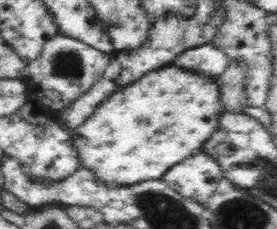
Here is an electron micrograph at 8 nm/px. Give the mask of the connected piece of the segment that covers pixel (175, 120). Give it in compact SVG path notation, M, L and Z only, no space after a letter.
M169 66L145 74L131 86L115 92L95 110L87 122L71 130L71 138L79 158L83 160L83 166L97 172L97 176L107 184L137 184L143 180L161 178L173 164L203 148L203 144L219 128L219 116L223 114L219 88L221 86L217 80L205 74L183 70L179 66Z

